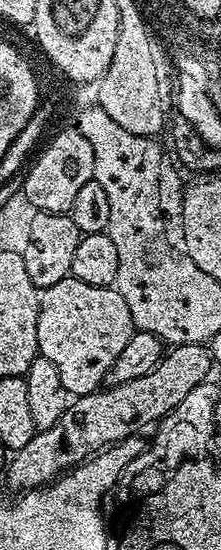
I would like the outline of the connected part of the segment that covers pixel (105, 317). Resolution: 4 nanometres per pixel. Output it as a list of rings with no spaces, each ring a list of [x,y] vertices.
[[[75,276],[64,277],[56,286],[41,289],[38,302],[38,350],[56,365],[60,382],[71,397],[97,392],[120,350],[128,346],[136,329],[128,305],[113,286],[88,286]]]

